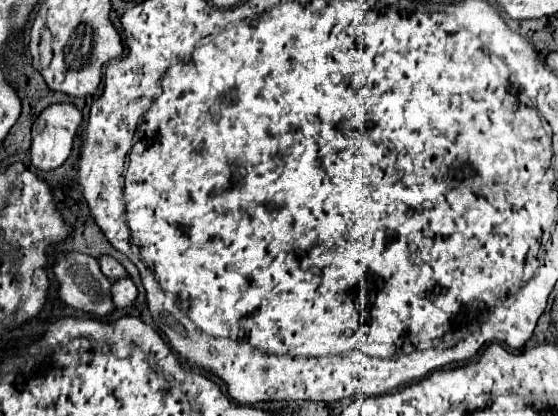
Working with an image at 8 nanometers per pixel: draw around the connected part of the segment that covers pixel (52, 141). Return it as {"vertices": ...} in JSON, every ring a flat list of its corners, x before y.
{"vertices":[[56,103,46,107,32,125,30,159,36,169,50,171,60,167,70,151,80,129,82,115,70,103]]}

